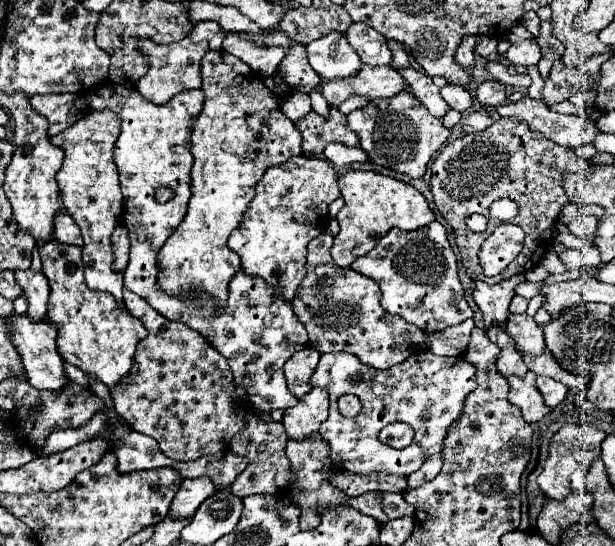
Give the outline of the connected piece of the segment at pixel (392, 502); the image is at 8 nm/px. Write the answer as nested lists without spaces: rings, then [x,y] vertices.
[[[382,493],[382,511],[386,513],[388,519],[398,519],[406,515],[414,515],[414,507],[404,501],[402,493]]]

